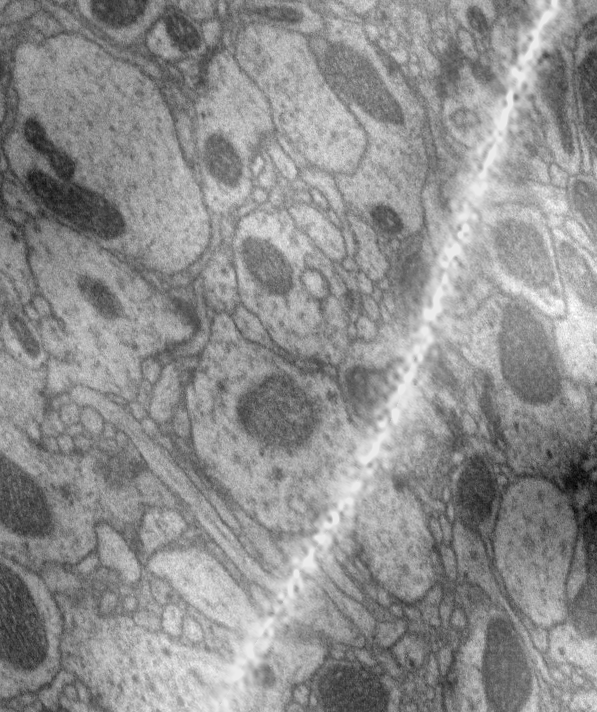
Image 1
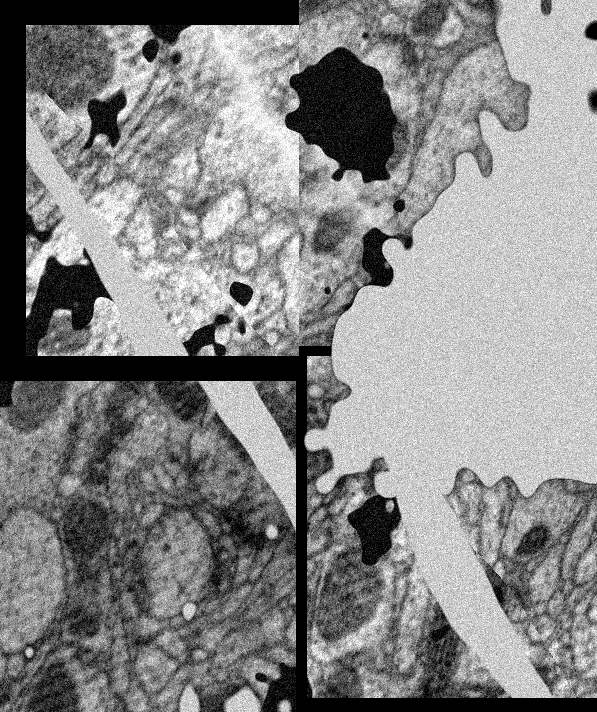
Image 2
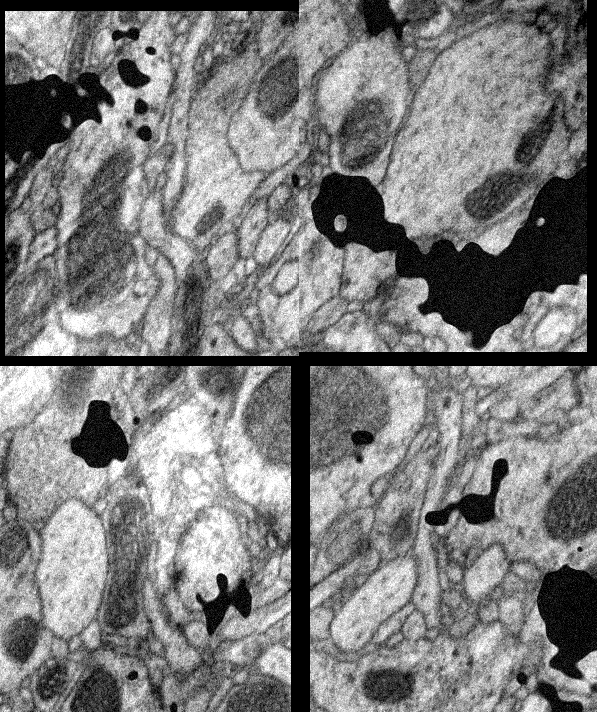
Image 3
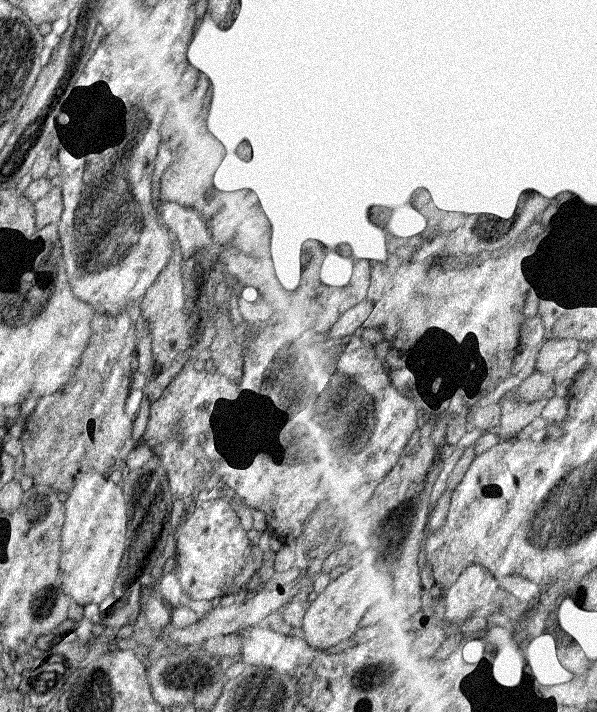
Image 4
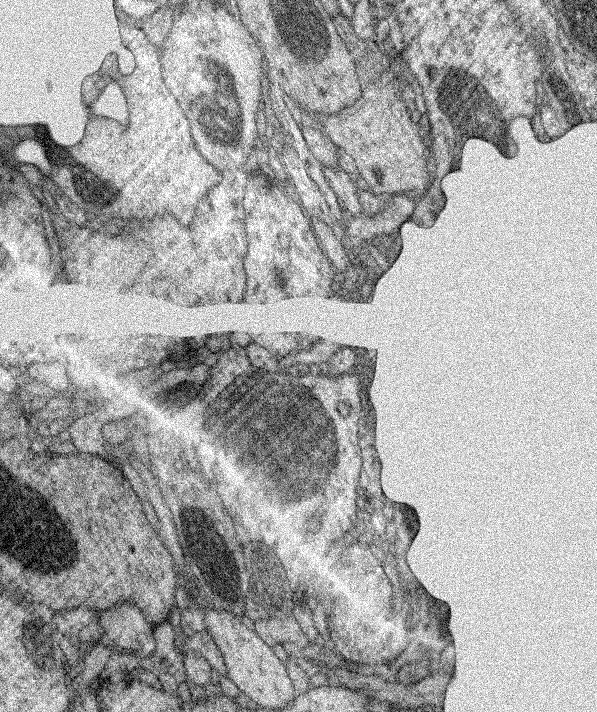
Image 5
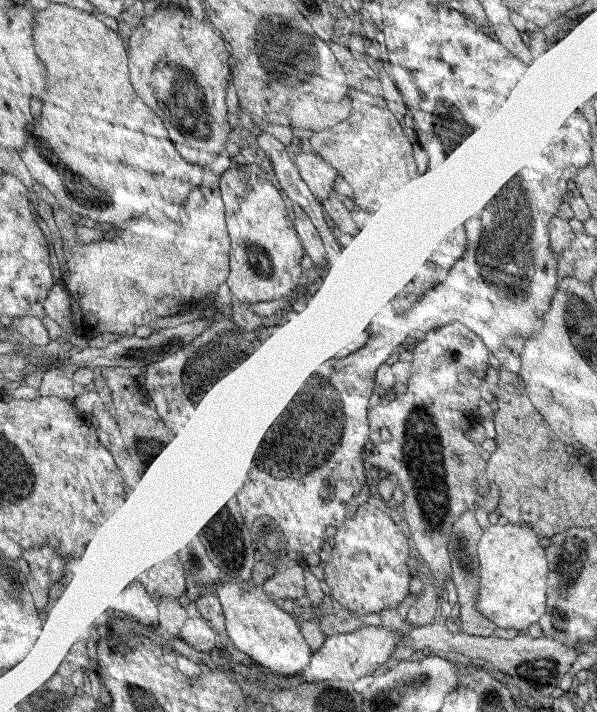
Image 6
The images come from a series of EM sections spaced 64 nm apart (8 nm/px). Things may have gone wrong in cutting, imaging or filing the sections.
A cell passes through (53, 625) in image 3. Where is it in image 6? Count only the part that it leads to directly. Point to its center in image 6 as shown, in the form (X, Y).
(514, 578)

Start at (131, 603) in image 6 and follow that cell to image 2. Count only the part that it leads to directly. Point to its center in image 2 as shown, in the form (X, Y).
(229, 208)

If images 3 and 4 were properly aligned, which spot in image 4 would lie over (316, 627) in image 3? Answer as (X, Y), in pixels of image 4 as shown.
(289, 620)

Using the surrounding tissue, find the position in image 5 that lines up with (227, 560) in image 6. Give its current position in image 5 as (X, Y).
(216, 587)

